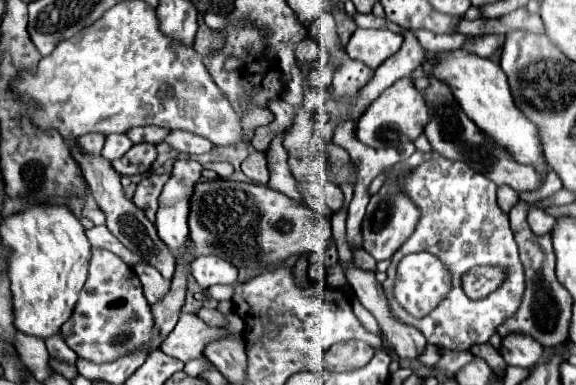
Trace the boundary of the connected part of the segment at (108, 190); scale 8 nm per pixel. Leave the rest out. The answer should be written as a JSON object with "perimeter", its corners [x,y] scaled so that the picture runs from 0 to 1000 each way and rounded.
{"perimeter":[[[125,369],[125,400],[132,405],[132,421],[142,436],[142,457],[156,483],[156,504],[163,509],[170,540],[184,556],[184,587],[188,597],[233,660],[247,665],[260,691],[267,691],[285,722],[299,722],[302,717],[302,665],[292,655],[292,644],[285,644],[285,634],[278,634],[278,618],[271,613],[271,592],[267,582],[250,561],[250,551],[243,540],[236,540],[236,530],[215,509],[212,478],[208,478],[208,452],[198,447],[191,416],[174,410],[156,410],[146,405],[132,374]]]}

